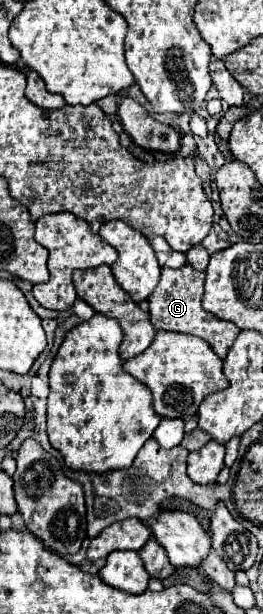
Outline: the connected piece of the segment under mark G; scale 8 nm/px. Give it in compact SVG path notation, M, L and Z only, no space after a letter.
M185 264L179 270L161 268L161 280L159 280L157 288L153 290L153 294L149 296L149 316L151 316L151 324L157 330L183 332L183 334L197 336L197 338L209 342L209 346L215 350L215 354L223 360L241 330L233 322L223 322L223 320L215 318L211 312L203 310L203 306L201 306L203 282L205 282L205 274L199 272L199 270L195 270L189 264Z

